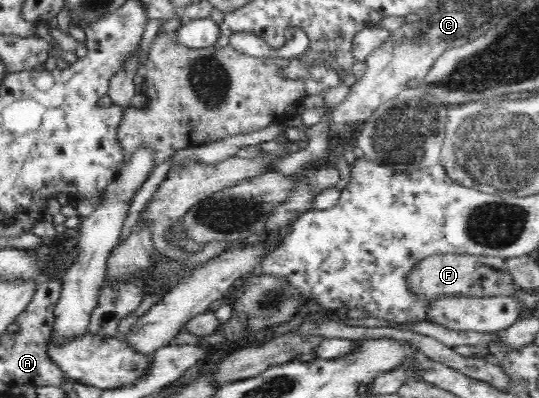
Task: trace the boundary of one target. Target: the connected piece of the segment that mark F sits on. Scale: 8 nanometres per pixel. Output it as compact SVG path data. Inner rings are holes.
M463 253L436 254L424 258L408 273L408 288L418 300L424 300L427 308L441 298L513 297L520 290L505 259Z

